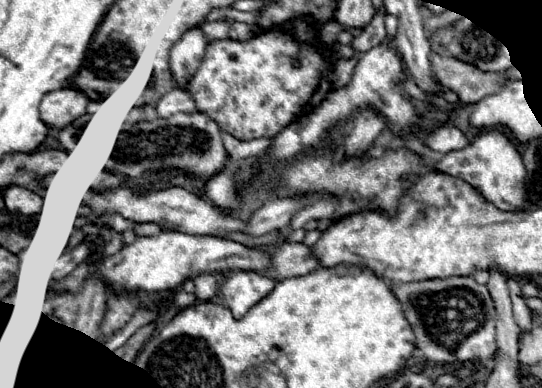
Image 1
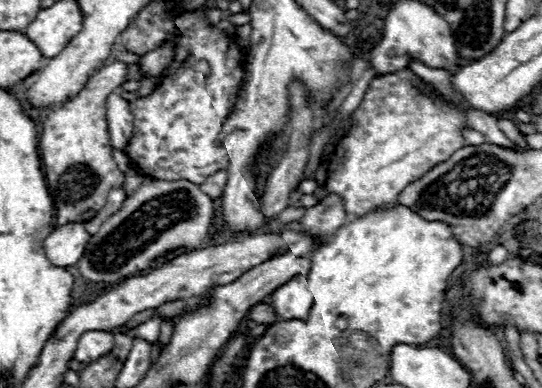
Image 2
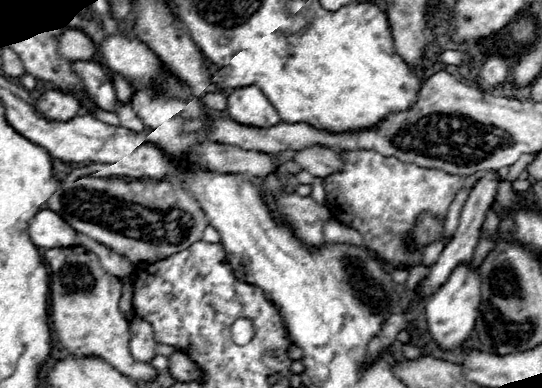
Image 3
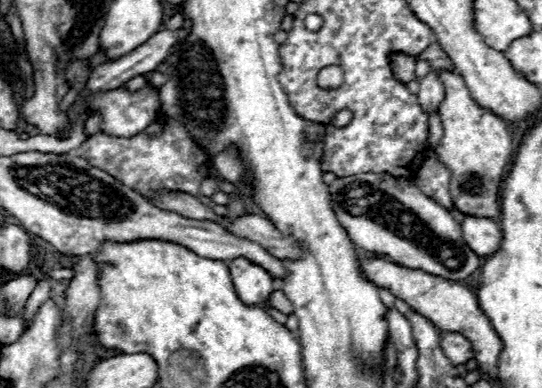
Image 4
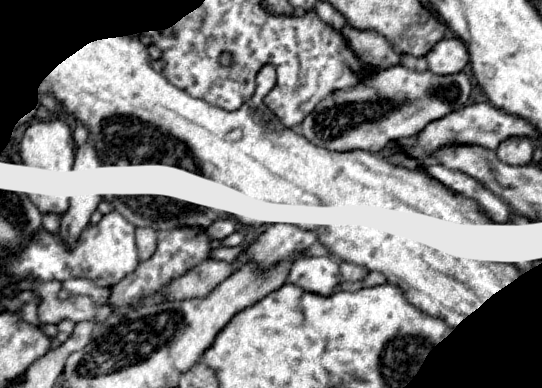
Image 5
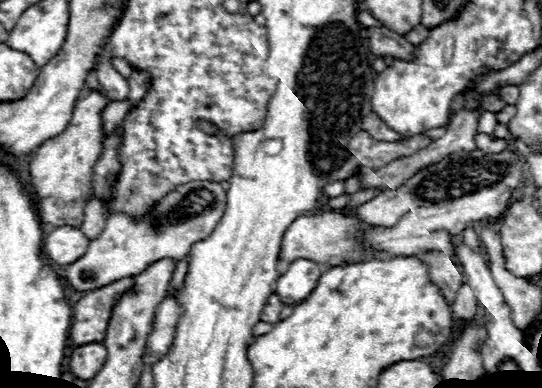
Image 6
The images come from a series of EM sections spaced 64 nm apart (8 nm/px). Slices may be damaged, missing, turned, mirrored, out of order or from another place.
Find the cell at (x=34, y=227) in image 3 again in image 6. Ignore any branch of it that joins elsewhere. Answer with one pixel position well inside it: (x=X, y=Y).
(x=65, y=245)

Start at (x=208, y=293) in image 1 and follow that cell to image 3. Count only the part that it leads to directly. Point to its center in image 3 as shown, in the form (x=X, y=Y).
(x=217, y=100)

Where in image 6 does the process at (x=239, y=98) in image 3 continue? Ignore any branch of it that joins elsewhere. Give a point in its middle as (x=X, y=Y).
(x=295, y=286)

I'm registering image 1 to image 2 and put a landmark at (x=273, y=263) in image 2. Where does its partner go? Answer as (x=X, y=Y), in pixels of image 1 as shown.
(x=243, y=246)

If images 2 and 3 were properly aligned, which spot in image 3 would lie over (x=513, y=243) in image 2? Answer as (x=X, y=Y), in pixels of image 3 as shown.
(x=478, y=67)

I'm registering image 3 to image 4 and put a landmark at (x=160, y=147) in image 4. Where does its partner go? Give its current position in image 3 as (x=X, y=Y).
(x=382, y=210)

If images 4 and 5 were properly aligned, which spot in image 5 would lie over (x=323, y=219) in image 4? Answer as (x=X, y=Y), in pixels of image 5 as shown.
(x=326, y=161)

